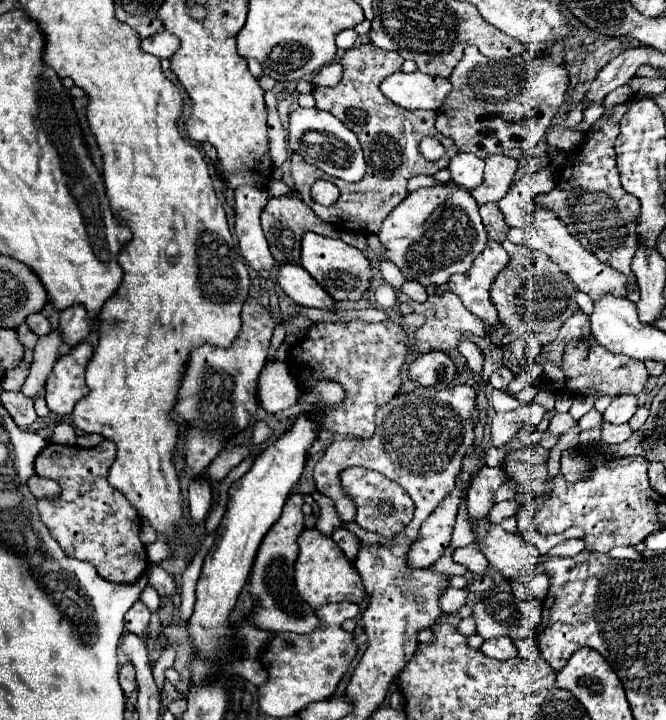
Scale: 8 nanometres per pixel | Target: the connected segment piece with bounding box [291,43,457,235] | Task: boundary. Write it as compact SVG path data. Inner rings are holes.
M365 43L359 47L347 49L345 55L341 57L341 65L345 69L343 79L335 87L315 87L313 95L317 99L319 109L325 109L331 115L335 115L341 123L345 123L361 139L361 145L365 147L365 161L367 161L365 179L361 183L345 183L345 181L333 179L317 167L311 167L307 163L303 167L303 159L297 157L295 153L291 155L291 177L295 181L297 193L313 209L313 213L319 219L343 231L371 235L379 231L385 217L409 195L407 181L421 173L435 175L437 171L445 169L451 157L457 153L457 147L453 145L451 139L443 137L435 129L435 117L437 117L435 111L409 111L409 109L397 107L395 103L389 103L383 97L379 89L379 81L401 71L401 65L403 65L403 57L397 51L381 51L375 45ZM425 135L431 135L443 143L445 155L439 161L427 161L421 155L419 141ZM317 179L331 181L341 189L341 197L335 205L323 207L311 199L309 191Z

